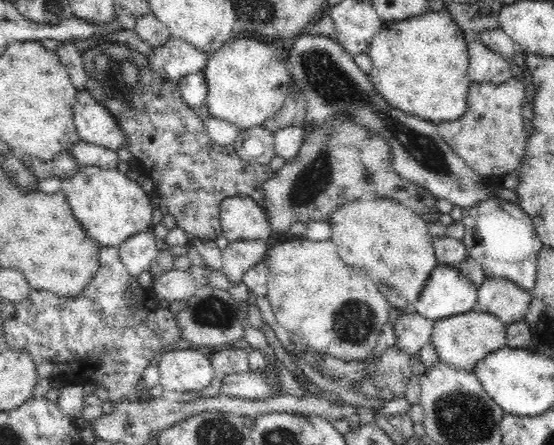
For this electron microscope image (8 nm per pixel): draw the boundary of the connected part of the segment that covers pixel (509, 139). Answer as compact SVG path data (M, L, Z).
M511 77L499 85L472 83L468 91L466 111L455 121L436 125L439 136L481 177L499 182L519 167L524 156L528 134L521 107L525 101L522 77Z

